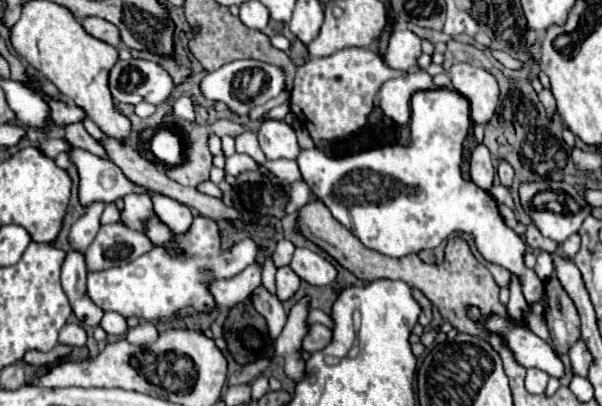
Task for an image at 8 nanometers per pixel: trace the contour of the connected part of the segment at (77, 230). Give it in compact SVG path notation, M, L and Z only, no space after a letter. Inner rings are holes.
M93 202L87 208L87 214L73 224L71 234L69 234L71 248L81 248L81 252L87 250L87 246L93 242L99 226L101 226L99 224L99 216L101 216L101 212L103 212L105 206L107 206L105 202Z

